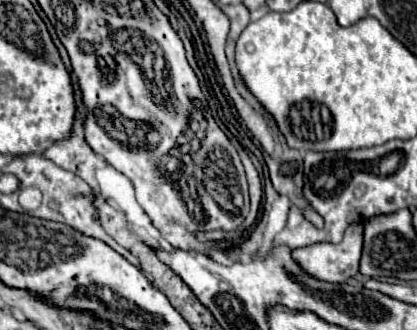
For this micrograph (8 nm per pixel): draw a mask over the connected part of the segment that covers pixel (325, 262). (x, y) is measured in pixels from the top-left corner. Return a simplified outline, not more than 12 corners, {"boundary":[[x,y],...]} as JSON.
{"boundary":[[350,224],[340,244],[292,250],[310,276],[346,282],[358,272],[362,224]]}

